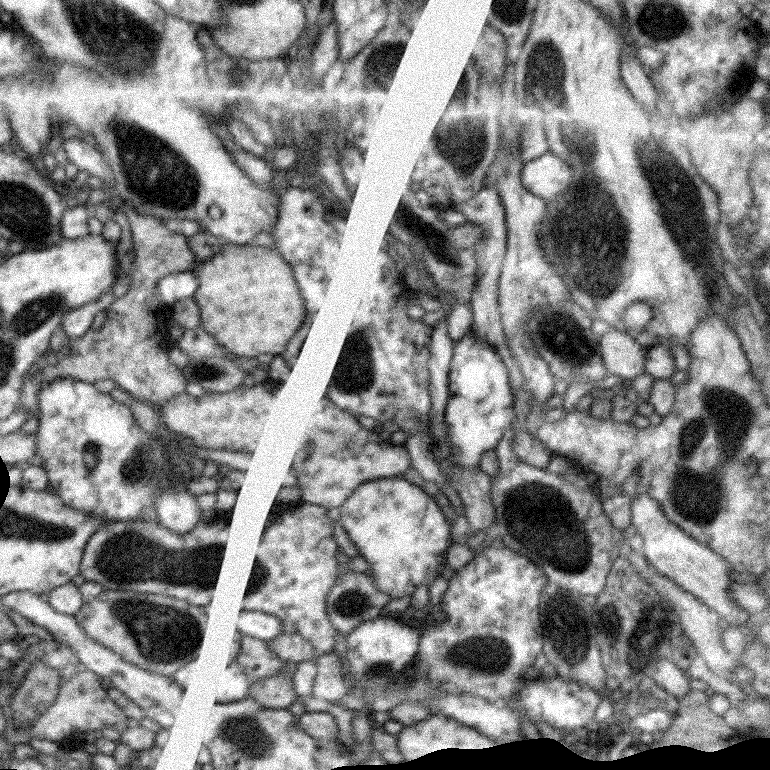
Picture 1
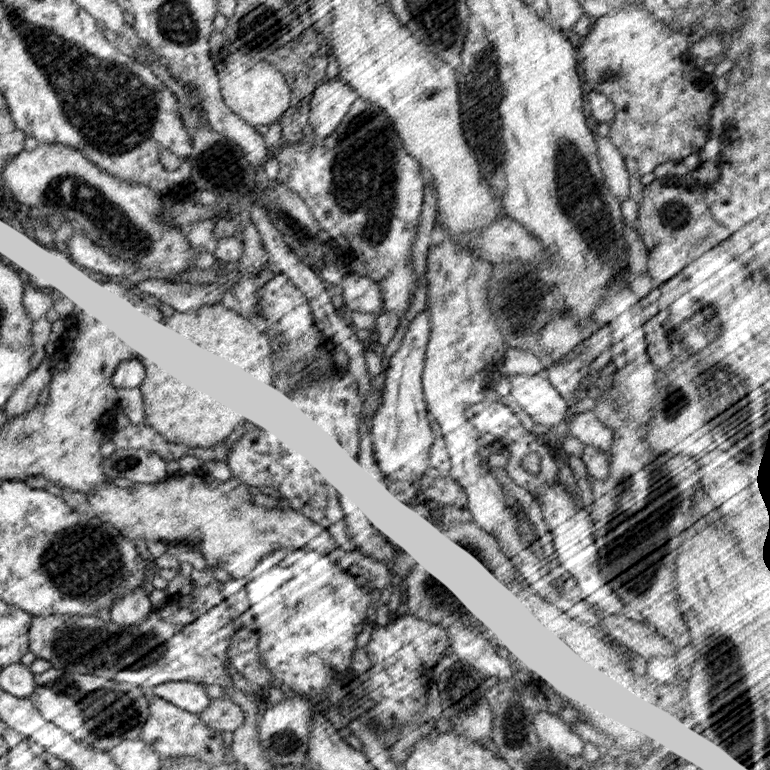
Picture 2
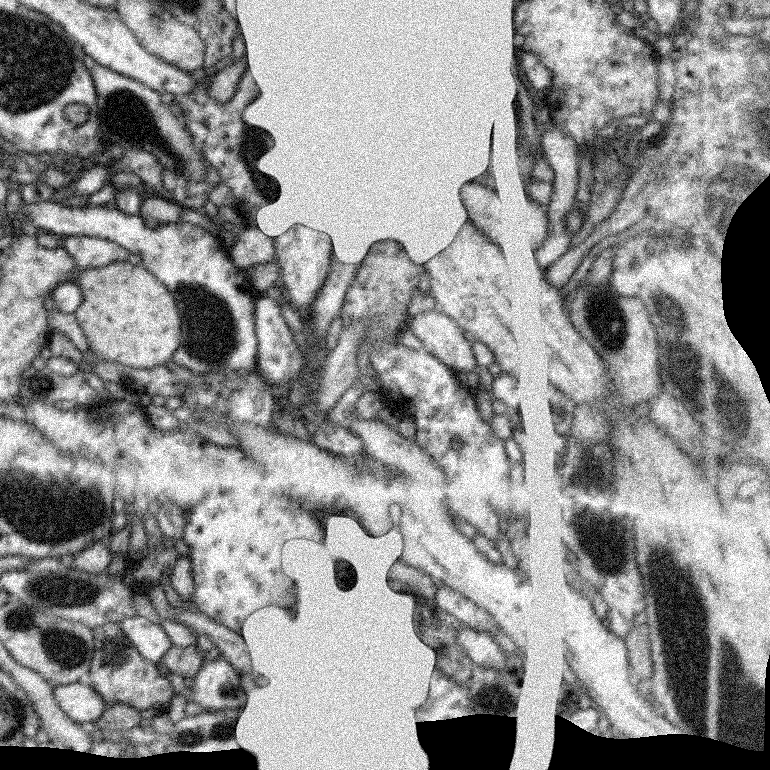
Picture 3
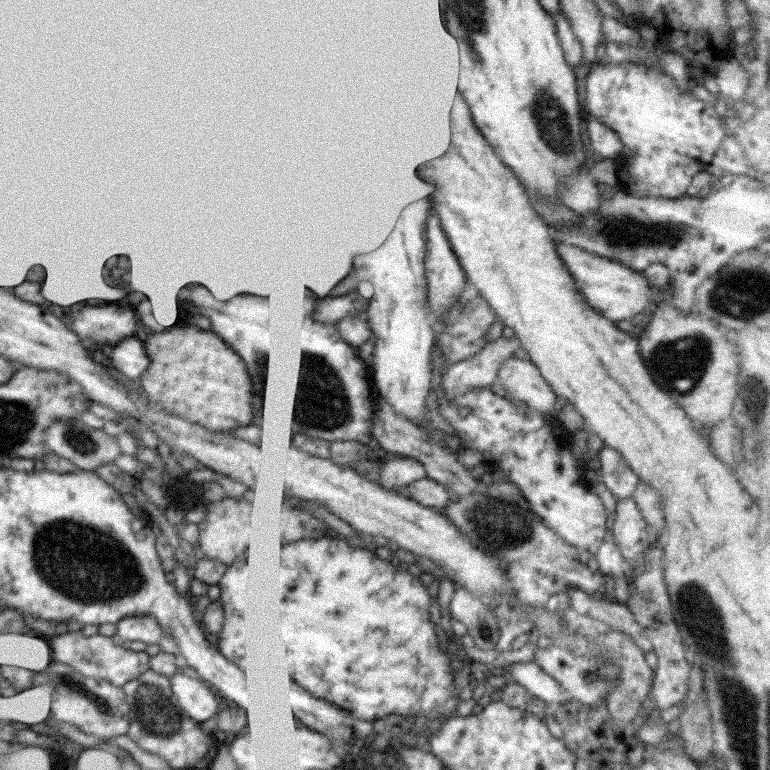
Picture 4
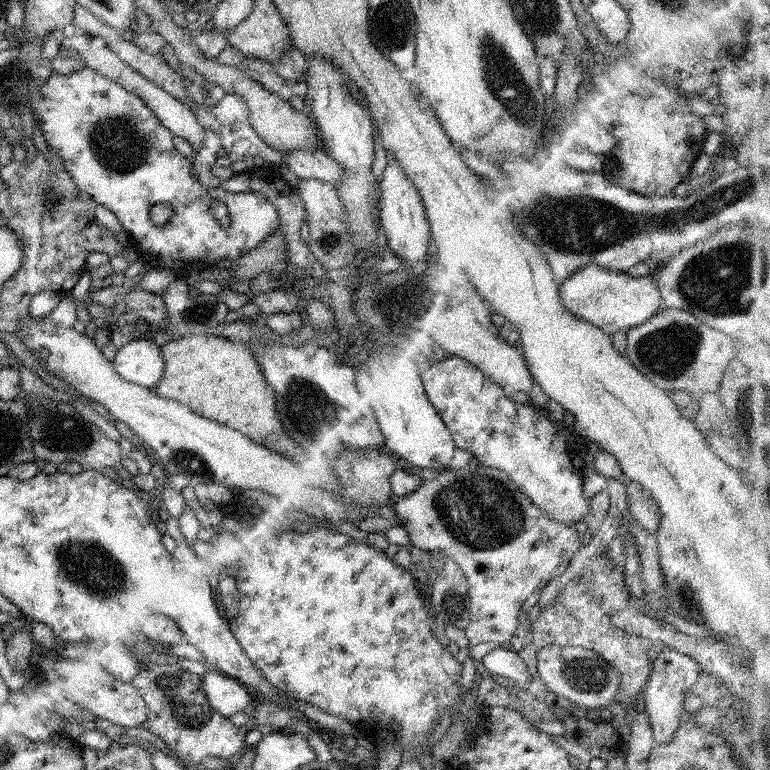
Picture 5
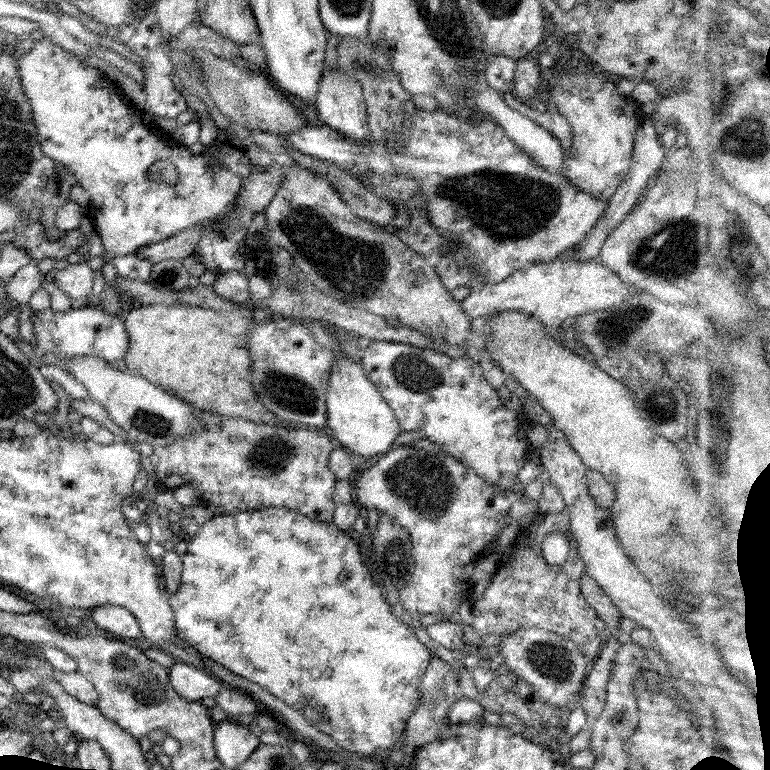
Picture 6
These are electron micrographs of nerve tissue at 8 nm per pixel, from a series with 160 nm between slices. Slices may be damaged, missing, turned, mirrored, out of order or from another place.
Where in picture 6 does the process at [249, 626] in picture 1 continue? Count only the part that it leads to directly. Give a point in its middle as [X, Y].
[190, 682]

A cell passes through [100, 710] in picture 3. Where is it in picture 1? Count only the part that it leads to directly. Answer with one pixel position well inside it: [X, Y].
[230, 684]

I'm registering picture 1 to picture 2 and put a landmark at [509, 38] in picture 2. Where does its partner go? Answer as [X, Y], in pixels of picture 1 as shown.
[561, 0]

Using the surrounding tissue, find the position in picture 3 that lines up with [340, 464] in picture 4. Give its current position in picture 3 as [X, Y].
[244, 405]

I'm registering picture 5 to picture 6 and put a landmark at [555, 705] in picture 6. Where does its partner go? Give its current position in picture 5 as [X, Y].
[606, 726]

